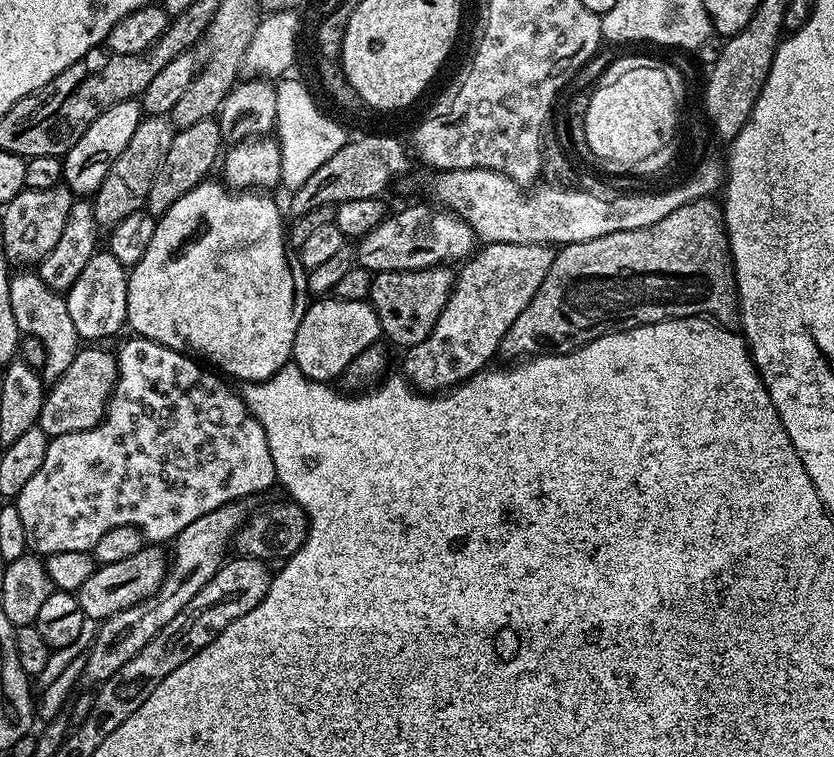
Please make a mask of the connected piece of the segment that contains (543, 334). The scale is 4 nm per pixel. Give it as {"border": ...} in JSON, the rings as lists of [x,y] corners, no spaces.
{"border":[[[712,198],[690,202],[674,210],[674,214],[666,214],[662,222],[654,222],[654,226],[646,226],[646,230],[622,230],[618,234],[606,234],[590,242],[563,245],[553,255],[550,270],[546,270],[546,278],[542,278],[542,286],[538,286],[534,298],[530,298],[530,306],[526,306],[526,310],[522,310],[518,318],[514,318],[514,326],[506,330],[506,338],[502,338],[500,343],[499,355],[516,356],[512,358],[557,356],[563,352],[572,352],[583,344],[594,342],[594,338],[602,338],[611,332],[625,332],[627,328],[637,328],[663,320],[685,320],[687,316],[703,316],[716,321],[722,328],[735,329],[740,322],[740,299],[736,293],[736,274],[732,271],[732,253],[728,250],[728,229],[724,226],[724,209]]]}

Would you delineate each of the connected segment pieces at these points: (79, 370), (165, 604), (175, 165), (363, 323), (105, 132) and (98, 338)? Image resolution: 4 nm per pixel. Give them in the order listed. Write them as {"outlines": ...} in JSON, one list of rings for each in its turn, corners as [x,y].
{"outlines":[[[[104,346],[81,347],[74,362],[70,362],[66,369],[66,374],[53,381],[45,391],[38,427],[51,438],[90,430],[101,424],[108,410],[108,399],[116,389],[117,374],[116,358],[111,351],[108,353]]],[[[257,496],[224,503],[197,521],[190,522],[185,530],[179,532],[172,542],[174,554],[171,553],[170,556],[167,578],[163,580],[159,590],[150,598],[144,599],[142,603],[136,603],[112,615],[97,627],[94,640],[87,649],[88,656],[85,661],[83,659],[81,665],[79,681],[83,687],[84,685],[95,687],[107,681],[115,670],[132,660],[150,640],[178,616],[179,612],[189,604],[190,599],[202,590],[202,586],[212,580],[214,574],[225,563],[227,548],[229,550],[239,529],[259,511],[258,503],[260,500]]],[[[219,119],[194,122],[194,126],[179,129],[172,137],[170,150],[166,150],[166,158],[162,158],[162,166],[158,166],[158,174],[154,174],[154,182],[150,182],[147,211],[158,218],[163,212],[170,210],[170,206],[174,206],[174,202],[178,202],[182,194],[194,190],[194,186],[209,179],[211,172],[208,171],[215,164],[217,167],[222,156],[220,144],[222,145],[222,137]]],[[[316,298],[305,307],[302,322],[298,322],[291,363],[296,364],[308,380],[332,382],[335,376],[336,379],[343,377],[350,364],[364,350],[373,347],[381,336],[378,314],[367,299]]],[[[139,99],[123,100],[114,102],[114,106],[102,110],[102,114],[98,114],[98,118],[94,118],[94,122],[86,126],[82,138],[78,138],[78,142],[74,142],[74,146],[70,146],[68,153],[62,157],[62,180],[72,191],[73,197],[91,198],[95,196],[106,174],[110,174],[110,166],[114,166],[118,154],[126,150],[131,136],[134,135],[134,130],[138,130],[141,119],[141,101]]],[[[97,250],[75,279],[74,284],[66,291],[68,313],[74,321],[74,330],[78,330],[81,341],[104,342],[121,327],[125,327],[126,294],[128,293],[128,272],[119,264],[108,250]]]]}

